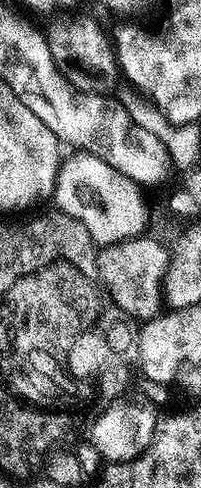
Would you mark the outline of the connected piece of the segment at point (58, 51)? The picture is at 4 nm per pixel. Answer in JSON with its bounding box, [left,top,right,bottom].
[47,16,121,95]

